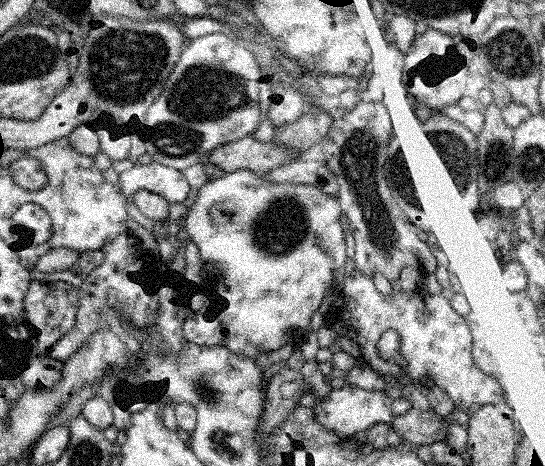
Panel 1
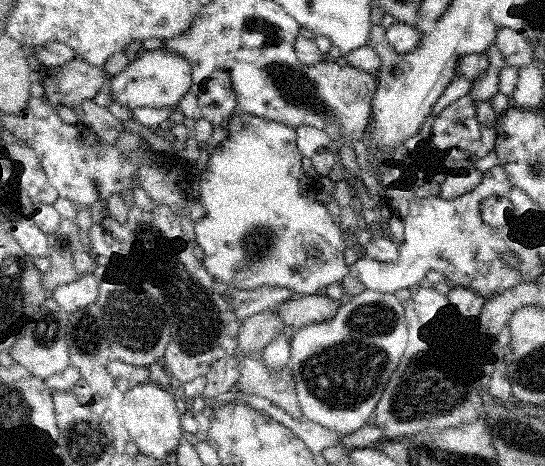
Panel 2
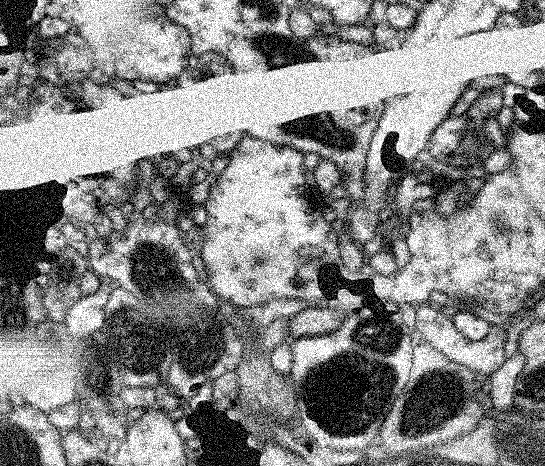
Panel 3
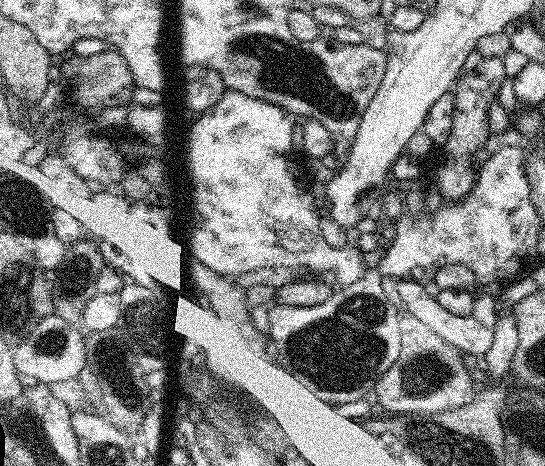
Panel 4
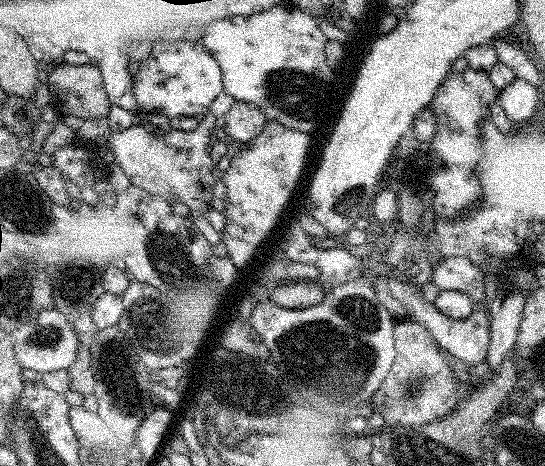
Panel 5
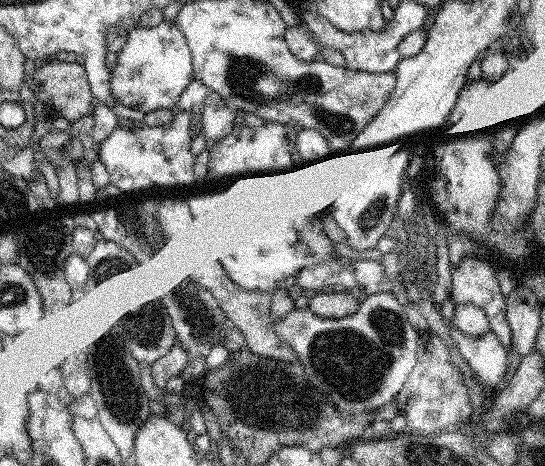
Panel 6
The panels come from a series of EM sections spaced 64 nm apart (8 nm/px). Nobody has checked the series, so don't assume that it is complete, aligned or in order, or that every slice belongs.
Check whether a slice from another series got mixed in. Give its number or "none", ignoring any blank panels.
none

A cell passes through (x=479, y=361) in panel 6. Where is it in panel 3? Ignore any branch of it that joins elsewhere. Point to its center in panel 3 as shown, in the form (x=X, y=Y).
(x=486, y=356)

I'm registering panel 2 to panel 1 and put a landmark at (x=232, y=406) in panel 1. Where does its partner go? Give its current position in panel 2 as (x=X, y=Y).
(x=263, y=71)

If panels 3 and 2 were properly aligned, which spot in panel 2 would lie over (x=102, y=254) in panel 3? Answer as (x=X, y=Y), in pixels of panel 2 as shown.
(x=99, y=234)

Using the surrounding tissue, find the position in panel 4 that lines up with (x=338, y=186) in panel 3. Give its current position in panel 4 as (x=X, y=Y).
(x=329, y=157)

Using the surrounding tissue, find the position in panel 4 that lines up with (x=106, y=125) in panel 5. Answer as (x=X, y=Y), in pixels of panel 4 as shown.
(x=132, y=111)

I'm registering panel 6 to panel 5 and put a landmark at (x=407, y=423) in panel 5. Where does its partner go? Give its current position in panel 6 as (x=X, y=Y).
(x=423, y=431)

